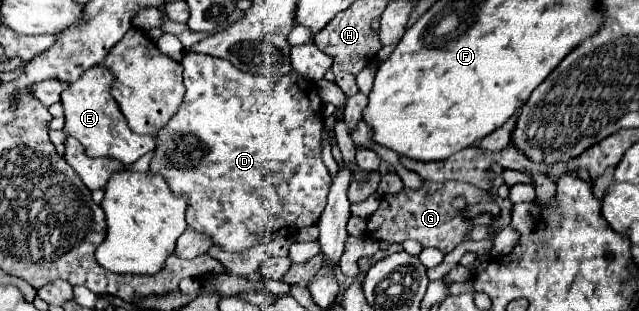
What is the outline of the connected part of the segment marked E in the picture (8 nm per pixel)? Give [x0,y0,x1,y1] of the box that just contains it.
[61,64,153,166]

